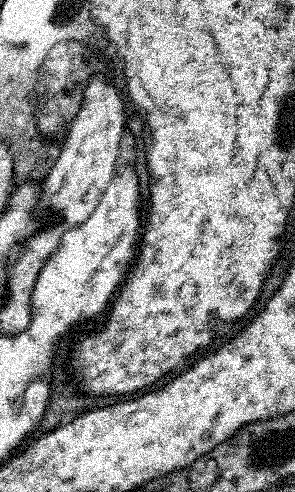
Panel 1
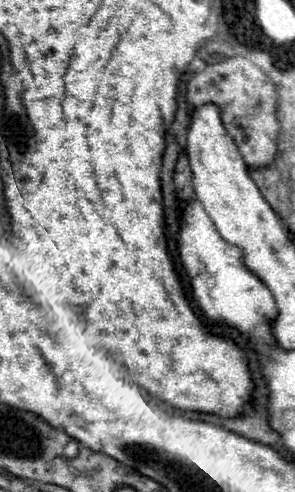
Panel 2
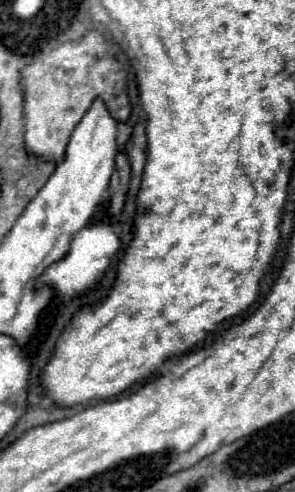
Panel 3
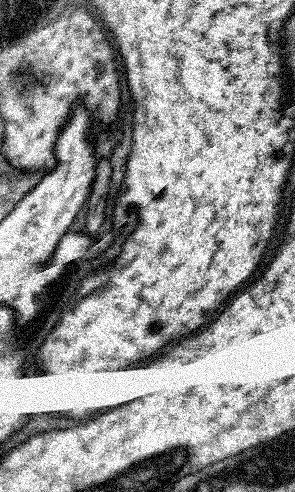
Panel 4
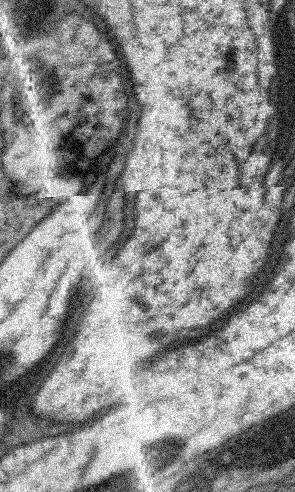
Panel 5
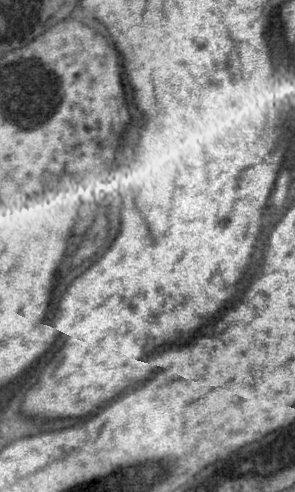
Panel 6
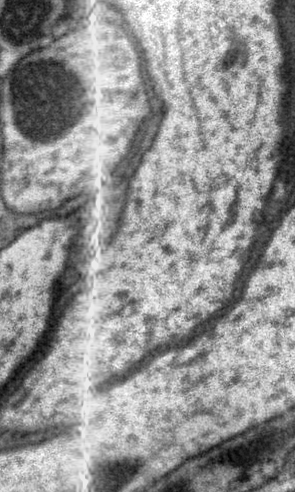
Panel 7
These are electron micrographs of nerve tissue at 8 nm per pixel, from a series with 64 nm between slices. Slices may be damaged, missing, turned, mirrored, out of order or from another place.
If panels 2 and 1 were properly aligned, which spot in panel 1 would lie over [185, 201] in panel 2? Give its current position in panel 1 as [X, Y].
[122, 186]

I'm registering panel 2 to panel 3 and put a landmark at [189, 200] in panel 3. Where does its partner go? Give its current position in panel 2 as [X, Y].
[118, 215]

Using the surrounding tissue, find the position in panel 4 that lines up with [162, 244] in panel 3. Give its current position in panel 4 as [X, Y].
[173, 227]

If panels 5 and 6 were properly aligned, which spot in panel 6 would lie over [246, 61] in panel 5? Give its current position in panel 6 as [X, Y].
[245, 71]

